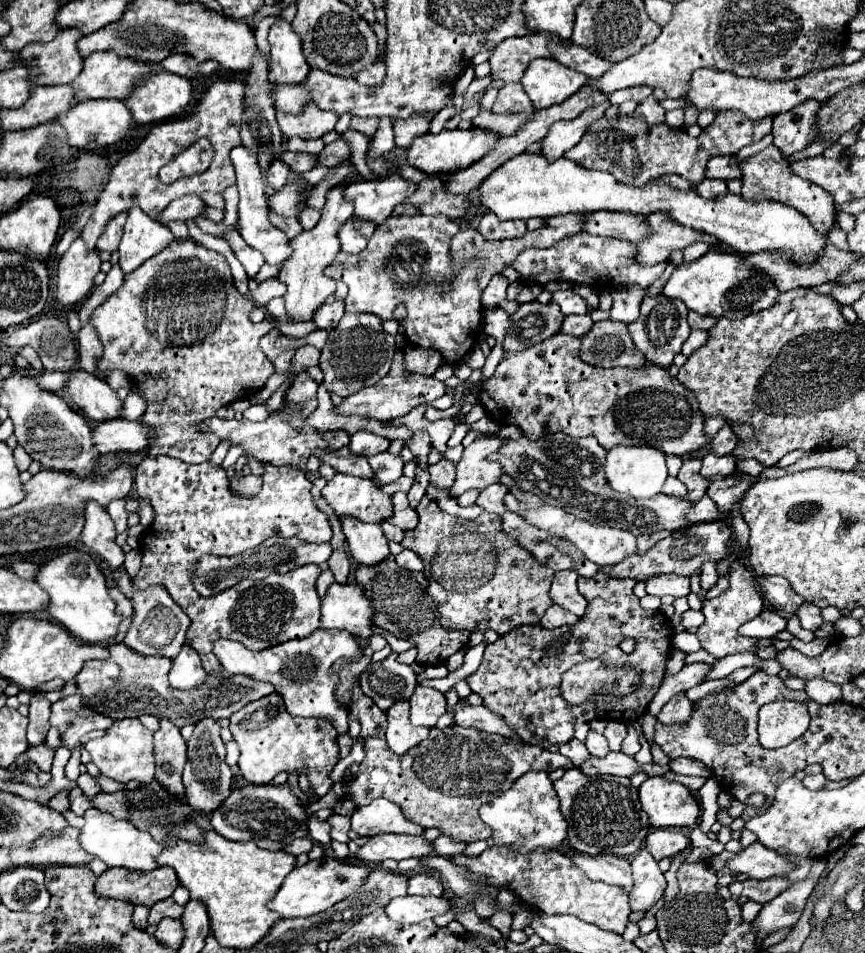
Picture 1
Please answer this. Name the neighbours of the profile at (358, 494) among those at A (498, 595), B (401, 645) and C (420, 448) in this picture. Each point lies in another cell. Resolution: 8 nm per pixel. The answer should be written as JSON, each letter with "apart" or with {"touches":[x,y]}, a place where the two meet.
{"A":"apart","B":"apart","C":"apart"}

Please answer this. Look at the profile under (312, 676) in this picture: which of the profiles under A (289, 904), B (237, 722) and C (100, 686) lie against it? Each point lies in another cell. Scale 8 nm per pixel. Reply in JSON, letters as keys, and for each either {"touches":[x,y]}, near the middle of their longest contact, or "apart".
{"A":"apart","B":{"touches":[293,714]},"C":{"touches":[251,678]}}

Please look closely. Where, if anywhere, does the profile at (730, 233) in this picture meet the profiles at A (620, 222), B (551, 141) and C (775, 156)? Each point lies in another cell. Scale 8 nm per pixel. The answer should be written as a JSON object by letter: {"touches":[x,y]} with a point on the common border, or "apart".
{"A":{"touches":[615,211]},"B":{"touches":[551,159]},"C":{"touches":[788,206]}}

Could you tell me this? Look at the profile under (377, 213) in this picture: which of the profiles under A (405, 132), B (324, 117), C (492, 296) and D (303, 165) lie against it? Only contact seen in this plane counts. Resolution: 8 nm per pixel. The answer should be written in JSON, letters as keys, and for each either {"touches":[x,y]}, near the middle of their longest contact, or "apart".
{"A":"apart","B":"apart","C":"apart","D":"apart"}

